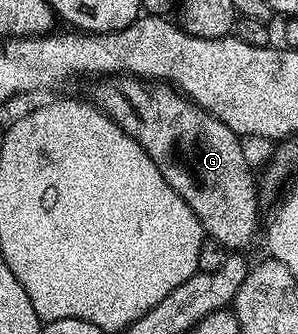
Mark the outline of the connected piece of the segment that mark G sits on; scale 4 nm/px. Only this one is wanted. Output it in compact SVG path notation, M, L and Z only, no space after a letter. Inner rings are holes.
M125 74L99 77L92 83L95 84L91 87L90 102L94 103L100 111L106 113L125 133L129 133L129 137L133 137L133 141L137 141L137 145L141 145L141 149L145 149L145 153L149 153L149 157L153 157L153 165L157 165L157 169L161 169L161 177L165 177L165 181L169 181L169 185L181 196L185 205L189 205L189 209L193 209L193 213L199 218L199 224L203 226L206 238L216 239L221 246L226 247L231 253L239 253L247 249L243 247L249 246L254 241L255 234L261 231L261 219L259 223L259 191L255 188L255 175L251 172L251 163L247 160L246 153L243 152L244 140L236 135L233 129L229 129L229 125L217 121L217 117L213 117L208 111L201 109L182 91L169 86L167 83L160 83L154 79L139 79L136 75Z

